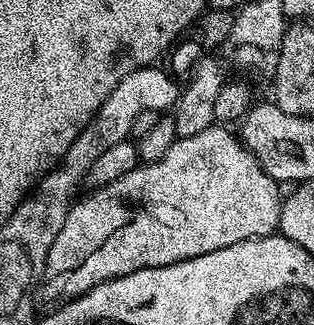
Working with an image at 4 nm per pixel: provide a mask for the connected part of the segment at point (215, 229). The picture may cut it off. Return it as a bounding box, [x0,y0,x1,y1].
[35,126,281,306]

